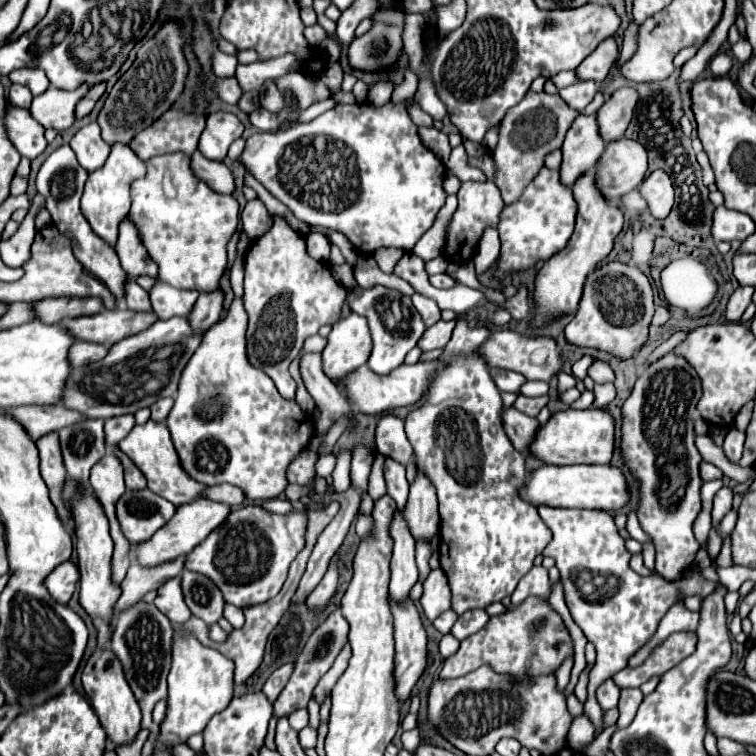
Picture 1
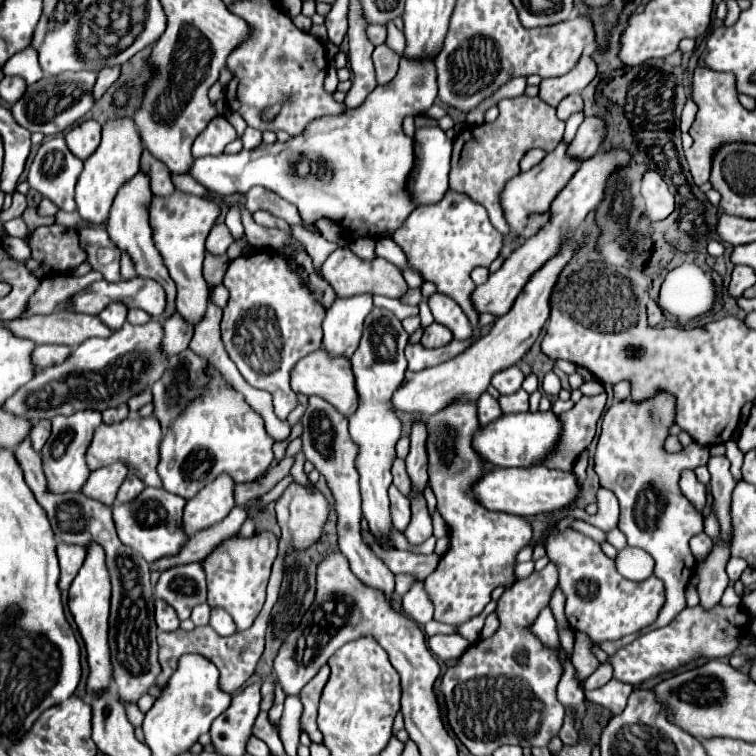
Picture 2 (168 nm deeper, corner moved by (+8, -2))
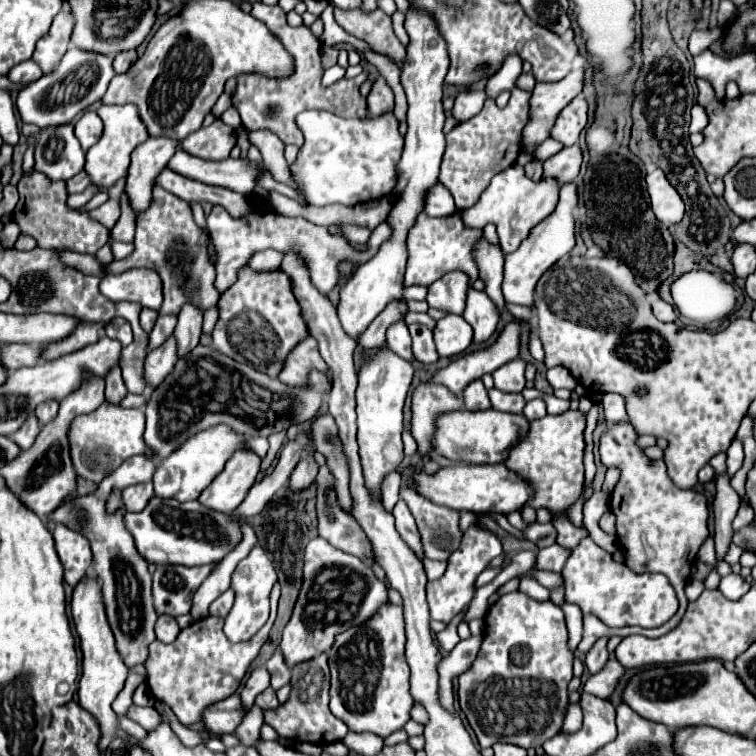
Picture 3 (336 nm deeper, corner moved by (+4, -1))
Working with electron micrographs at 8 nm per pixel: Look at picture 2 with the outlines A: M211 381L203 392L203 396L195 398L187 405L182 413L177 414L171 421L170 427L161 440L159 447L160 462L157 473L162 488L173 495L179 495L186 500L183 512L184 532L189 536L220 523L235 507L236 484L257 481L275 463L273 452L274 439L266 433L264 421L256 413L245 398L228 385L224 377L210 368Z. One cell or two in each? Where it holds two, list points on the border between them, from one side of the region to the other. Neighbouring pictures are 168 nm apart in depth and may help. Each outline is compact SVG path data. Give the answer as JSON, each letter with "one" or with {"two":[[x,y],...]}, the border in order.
{"A":{"two":[[237,483],[226,472],[221,473],[187,502]]}}

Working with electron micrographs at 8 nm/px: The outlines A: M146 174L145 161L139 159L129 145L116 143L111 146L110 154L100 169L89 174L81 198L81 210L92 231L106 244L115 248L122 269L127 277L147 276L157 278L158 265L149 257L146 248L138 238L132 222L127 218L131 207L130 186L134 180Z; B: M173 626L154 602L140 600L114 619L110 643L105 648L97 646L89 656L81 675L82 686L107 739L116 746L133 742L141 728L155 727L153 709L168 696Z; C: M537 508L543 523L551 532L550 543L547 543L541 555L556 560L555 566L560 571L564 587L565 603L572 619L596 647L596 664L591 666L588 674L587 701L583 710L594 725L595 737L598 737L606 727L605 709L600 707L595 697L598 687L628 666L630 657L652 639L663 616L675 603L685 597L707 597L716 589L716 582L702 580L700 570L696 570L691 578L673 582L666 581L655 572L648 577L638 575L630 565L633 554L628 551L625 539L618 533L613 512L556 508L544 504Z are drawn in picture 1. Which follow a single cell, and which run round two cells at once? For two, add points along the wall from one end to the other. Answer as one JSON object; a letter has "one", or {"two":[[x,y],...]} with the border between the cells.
{"A":{"two":[[126,218],[119,224],[117,240],[114,243],[115,247]]},"B":{"two":[[109,644],[122,665],[125,681],[139,706],[141,727]]},"C":"one"}

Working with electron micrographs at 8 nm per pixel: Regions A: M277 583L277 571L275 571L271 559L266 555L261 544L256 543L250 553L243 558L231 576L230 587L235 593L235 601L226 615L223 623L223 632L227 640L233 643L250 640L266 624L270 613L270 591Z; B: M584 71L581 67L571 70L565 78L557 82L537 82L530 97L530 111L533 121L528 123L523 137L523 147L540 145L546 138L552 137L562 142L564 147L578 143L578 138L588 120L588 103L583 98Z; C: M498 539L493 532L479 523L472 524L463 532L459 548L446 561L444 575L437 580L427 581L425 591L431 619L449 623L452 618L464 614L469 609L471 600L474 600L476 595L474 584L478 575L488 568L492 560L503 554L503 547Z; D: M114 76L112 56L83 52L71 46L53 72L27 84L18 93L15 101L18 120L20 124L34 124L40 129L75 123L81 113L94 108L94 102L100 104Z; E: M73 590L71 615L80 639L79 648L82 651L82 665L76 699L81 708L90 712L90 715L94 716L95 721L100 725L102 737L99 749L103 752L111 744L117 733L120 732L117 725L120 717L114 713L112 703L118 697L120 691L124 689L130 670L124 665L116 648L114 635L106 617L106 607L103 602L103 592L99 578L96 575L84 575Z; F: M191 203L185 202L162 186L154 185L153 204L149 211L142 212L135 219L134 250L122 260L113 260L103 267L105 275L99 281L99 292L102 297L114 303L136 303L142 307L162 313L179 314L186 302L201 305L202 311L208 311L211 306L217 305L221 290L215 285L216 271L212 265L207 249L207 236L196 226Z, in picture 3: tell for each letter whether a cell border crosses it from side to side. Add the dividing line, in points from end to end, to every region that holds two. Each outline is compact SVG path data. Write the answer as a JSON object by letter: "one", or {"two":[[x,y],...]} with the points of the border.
{"A":"one","B":{"two":[[581,93],[576,95],[557,114],[550,129],[551,136]]},"C":"one","D":"one","E":"one","F":{"two":[[105,275],[122,273],[133,267],[153,270],[162,282],[163,300],[159,310]]}}

